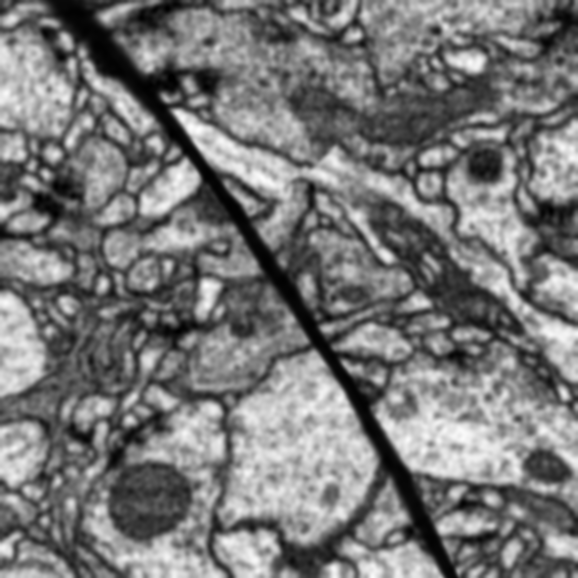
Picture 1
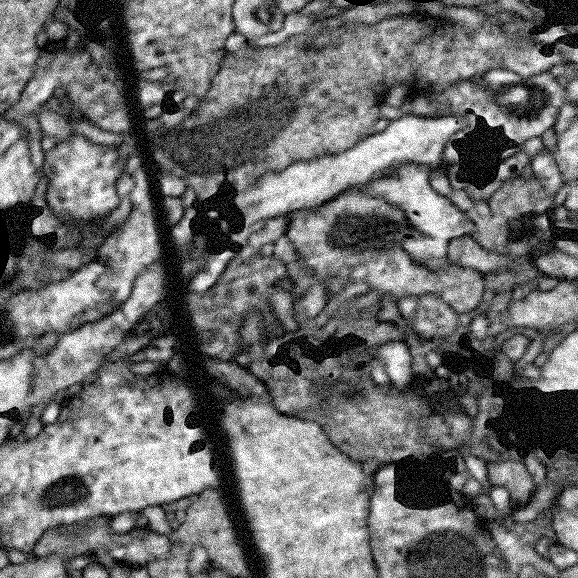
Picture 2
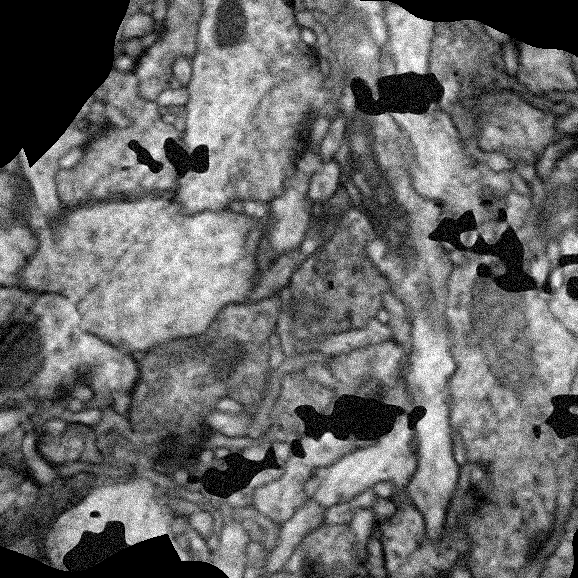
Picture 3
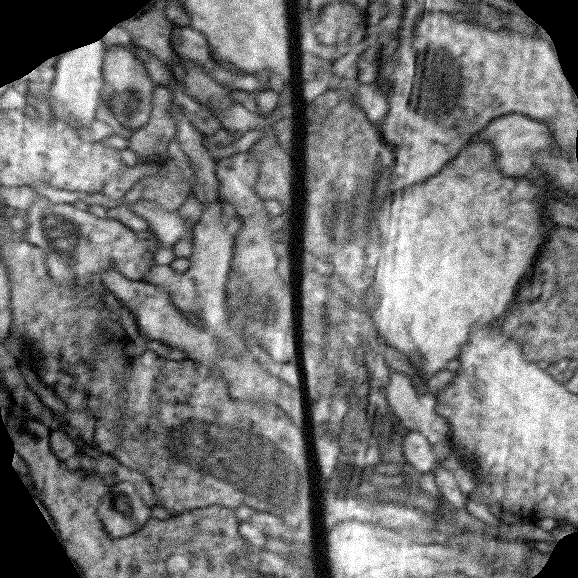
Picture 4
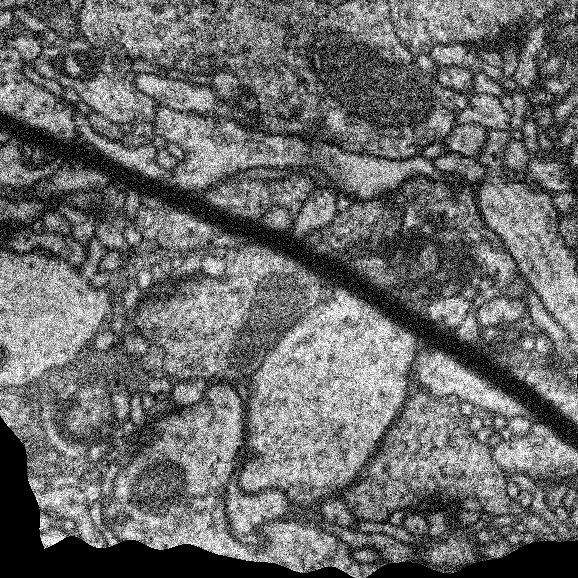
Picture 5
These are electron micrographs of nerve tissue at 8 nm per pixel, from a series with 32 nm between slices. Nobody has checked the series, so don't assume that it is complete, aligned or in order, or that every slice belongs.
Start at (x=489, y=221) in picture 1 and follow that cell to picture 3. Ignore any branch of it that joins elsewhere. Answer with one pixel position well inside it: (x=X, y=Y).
(x=438, y=170)

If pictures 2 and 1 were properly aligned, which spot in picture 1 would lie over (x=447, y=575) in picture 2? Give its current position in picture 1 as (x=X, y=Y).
(x=147, y=510)

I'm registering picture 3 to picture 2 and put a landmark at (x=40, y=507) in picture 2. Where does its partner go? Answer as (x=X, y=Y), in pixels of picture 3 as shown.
(x=225, y=0)

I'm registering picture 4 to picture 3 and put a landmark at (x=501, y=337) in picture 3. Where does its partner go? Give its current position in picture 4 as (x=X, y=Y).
(x=229, y=451)

